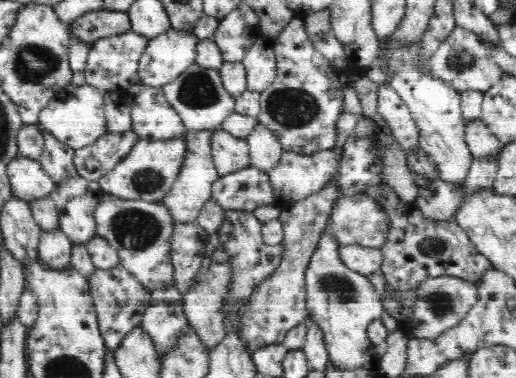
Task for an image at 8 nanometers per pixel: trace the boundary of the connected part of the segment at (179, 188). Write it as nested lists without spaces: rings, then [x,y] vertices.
[[[186,132],[187,139],[189,139],[189,150],[192,152],[186,156],[186,163],[178,180],[174,182],[174,186],[166,198],[161,202],[170,212],[175,223],[194,223],[198,221],[198,217],[202,214],[206,203],[213,200],[213,183],[219,179],[219,174],[213,165],[212,155],[210,152],[210,137],[212,133],[203,132]]]

